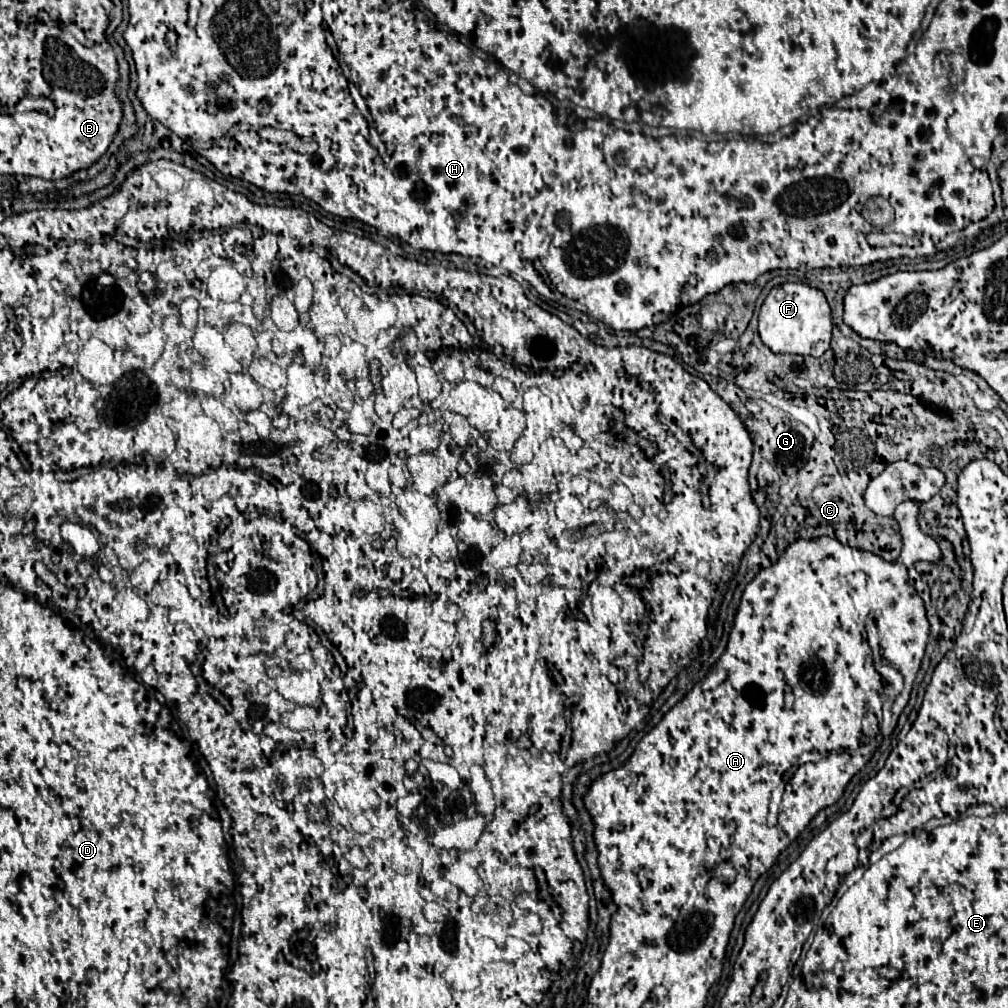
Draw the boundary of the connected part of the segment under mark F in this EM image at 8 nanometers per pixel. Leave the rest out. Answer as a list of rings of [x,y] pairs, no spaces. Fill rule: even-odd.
[[[803,282],[775,286],[759,310],[759,336],[775,354],[821,356],[831,342],[831,310],[823,292]]]

